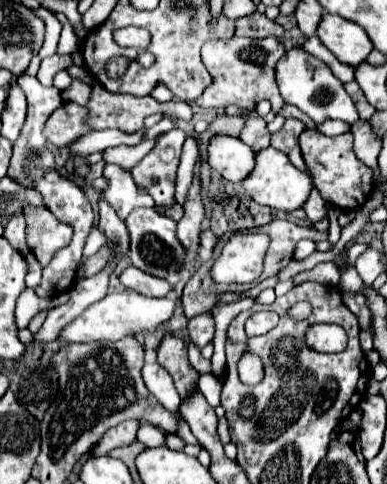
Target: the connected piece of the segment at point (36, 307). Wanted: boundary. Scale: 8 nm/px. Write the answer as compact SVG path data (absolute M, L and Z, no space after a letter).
M24 289L22 295L18 297L16 301L16 325L18 327L28 327L30 319L42 311L42 309L48 309L48 307L57 307L70 299L69 293L62 293L62 297L56 297L56 299L40 299L32 289Z

